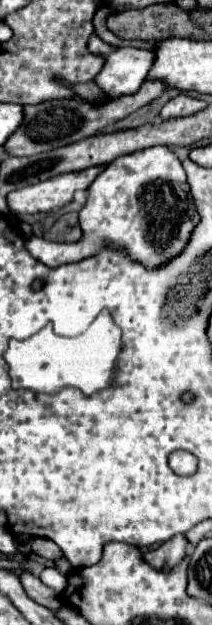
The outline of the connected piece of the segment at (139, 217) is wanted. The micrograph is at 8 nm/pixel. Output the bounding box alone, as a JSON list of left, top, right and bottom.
[26,146,196,268]

